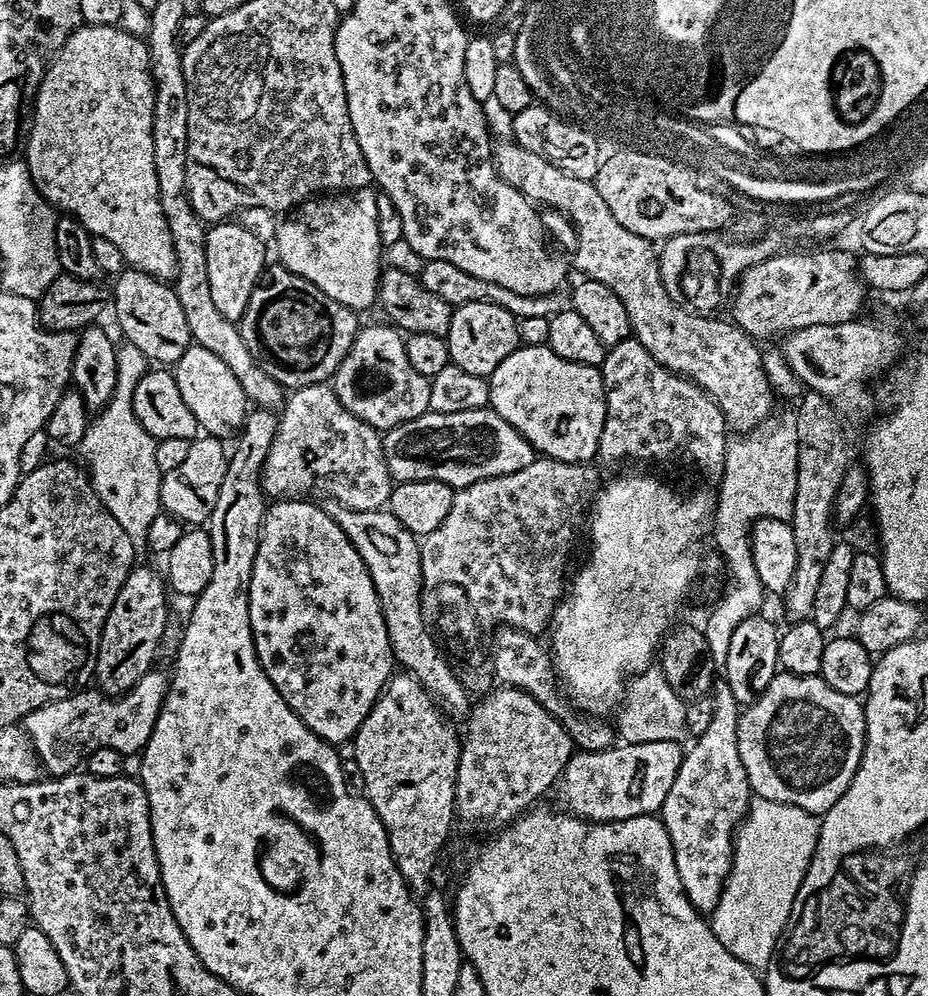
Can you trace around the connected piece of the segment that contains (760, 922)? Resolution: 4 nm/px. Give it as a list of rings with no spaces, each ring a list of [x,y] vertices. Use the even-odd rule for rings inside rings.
[[[759,798],[751,801],[751,808],[734,837],[732,872],[724,884],[718,906],[710,913],[710,923],[718,942],[722,942],[722,946],[726,946],[726,950],[730,950],[730,954],[734,954],[738,962],[746,962],[746,966],[757,970],[767,969],[778,938],[784,933],[784,927],[790,918],[790,910],[802,886],[802,878],[812,861],[820,833],[820,822],[821,817],[798,806]]]

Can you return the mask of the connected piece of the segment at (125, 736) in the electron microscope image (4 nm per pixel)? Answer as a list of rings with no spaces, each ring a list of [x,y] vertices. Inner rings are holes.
[[[153,670],[124,696],[107,696],[99,690],[77,690],[53,704],[42,706],[24,717],[22,727],[31,739],[43,771],[49,777],[77,771],[94,750],[109,748],[125,754],[143,752],[168,693],[167,671]]]

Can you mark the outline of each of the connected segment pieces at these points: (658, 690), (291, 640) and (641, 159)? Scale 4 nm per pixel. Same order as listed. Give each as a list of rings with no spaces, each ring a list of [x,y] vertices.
[[[659,666],[639,672],[624,685],[624,694],[618,705],[619,712],[618,736],[623,743],[680,742],[688,736],[685,701],[680,700],[674,690],[670,690],[670,682]]]
[[[285,498],[267,505],[264,513],[264,521],[260,523],[260,541],[258,542],[258,554],[254,558],[254,570],[250,574],[250,590],[248,591],[248,609],[250,610],[250,626],[252,637],[256,647],[256,657],[266,670],[266,678],[274,682],[278,694],[302,718],[304,725],[318,738],[322,738],[327,744],[341,746],[355,737],[356,731],[366,722],[366,714],[374,706],[374,702],[384,691],[388,681],[394,675],[394,657],[390,638],[386,634],[386,622],[382,618],[382,606],[378,602],[378,594],[374,590],[374,582],[350,538],[346,538],[344,531],[328,517],[327,512],[319,503],[311,504],[308,498]]]
[[[618,150],[601,163],[594,181],[598,194],[610,206],[610,214],[630,230],[653,242],[663,242],[678,234],[720,232],[731,222],[731,202],[698,186],[695,176],[687,177],[680,168],[648,156],[629,155]]]

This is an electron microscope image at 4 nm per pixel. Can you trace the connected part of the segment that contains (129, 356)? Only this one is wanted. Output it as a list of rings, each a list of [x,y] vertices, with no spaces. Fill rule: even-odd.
[[[124,342],[117,347],[116,389],[105,408],[99,409],[97,416],[100,417],[97,420],[95,417],[89,423],[78,447],[78,452],[84,455],[83,463],[91,479],[92,489],[96,491],[98,498],[106,506],[106,510],[114,514],[118,526],[122,526],[122,530],[130,534],[132,544],[138,550],[147,545],[150,522],[154,522],[154,518],[162,511],[160,506],[160,477],[162,474],[158,470],[158,458],[156,457],[157,440],[144,429],[142,422],[138,422],[138,414],[134,412],[132,401],[138,382],[148,371],[150,371],[150,362],[144,357],[142,350],[138,350],[138,346]]]

